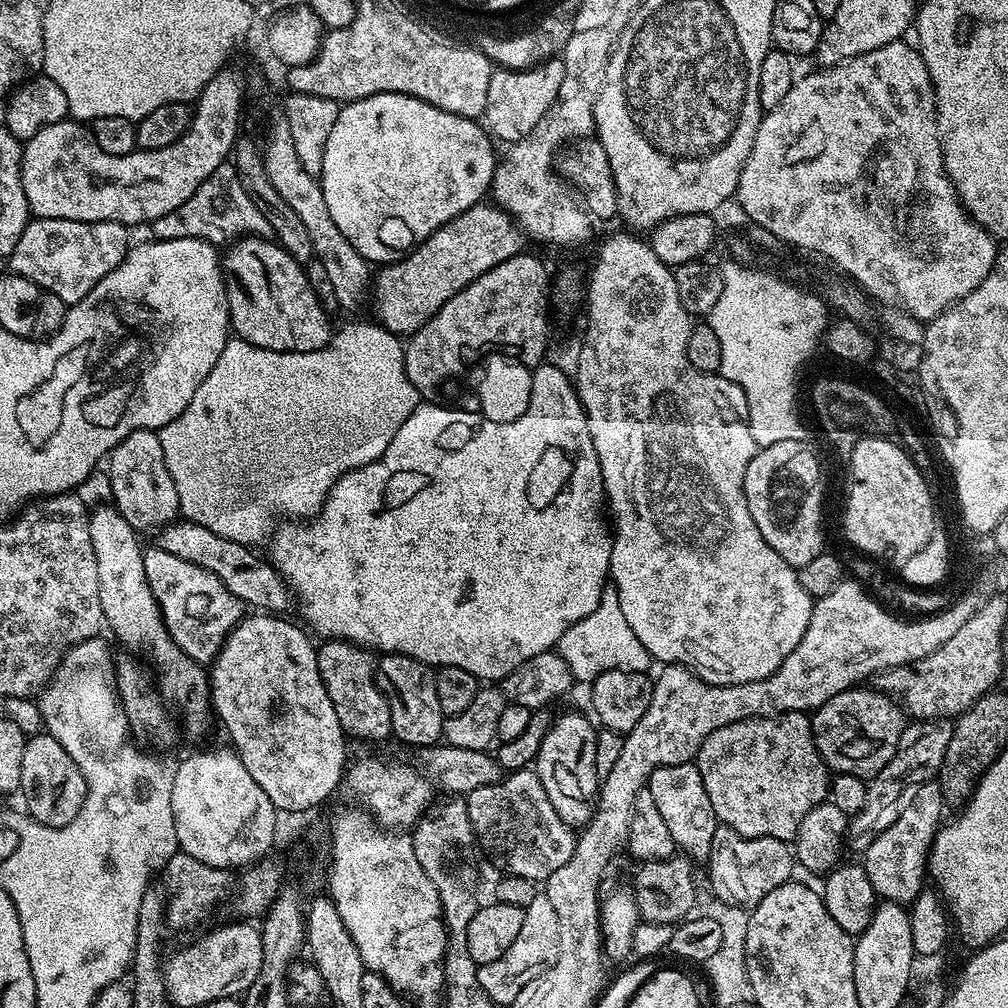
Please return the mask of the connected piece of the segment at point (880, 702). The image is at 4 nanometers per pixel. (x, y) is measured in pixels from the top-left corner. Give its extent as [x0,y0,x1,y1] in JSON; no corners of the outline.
[811,686,906,780]

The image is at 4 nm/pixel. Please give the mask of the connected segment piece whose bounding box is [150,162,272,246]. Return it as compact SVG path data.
M226 162L178 206L178 210L170 210L170 214L162 214L162 218L153 220L150 225L151 239L153 240L173 240L174 238L194 238L195 240L207 240L209 244L217 246L227 245L235 238L246 236L259 236L268 238L272 236L270 222L250 202L248 192L244 188L244 183L240 180L237 165Z

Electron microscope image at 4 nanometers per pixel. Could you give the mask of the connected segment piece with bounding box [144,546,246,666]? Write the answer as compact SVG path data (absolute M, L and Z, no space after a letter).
M159 546L144 548L144 570L146 582L174 642L197 664L211 665L233 628L244 619L246 605L234 598L234 594L226 590L224 583L214 573L194 566L194 562L182 562L182 558L166 554L166 550Z

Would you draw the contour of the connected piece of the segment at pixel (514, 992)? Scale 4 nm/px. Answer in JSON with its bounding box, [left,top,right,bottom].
[478,894,558,1006]

